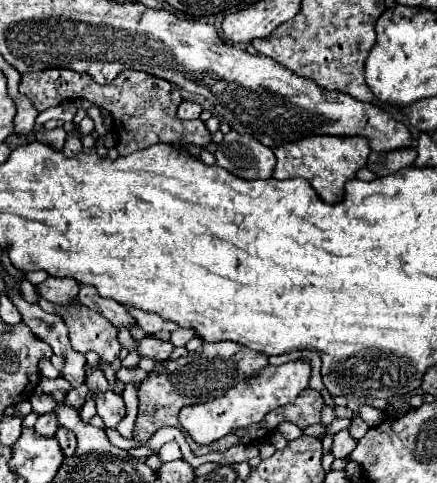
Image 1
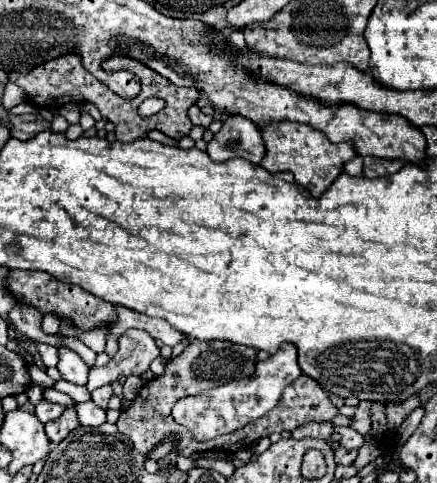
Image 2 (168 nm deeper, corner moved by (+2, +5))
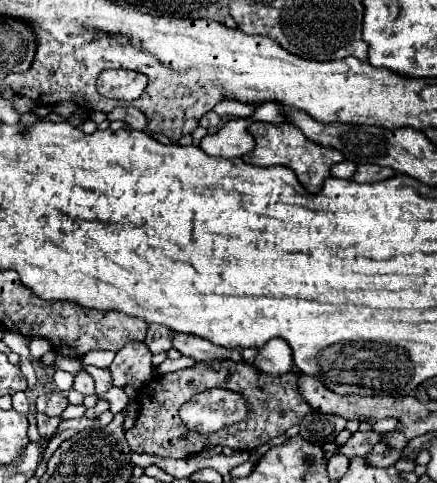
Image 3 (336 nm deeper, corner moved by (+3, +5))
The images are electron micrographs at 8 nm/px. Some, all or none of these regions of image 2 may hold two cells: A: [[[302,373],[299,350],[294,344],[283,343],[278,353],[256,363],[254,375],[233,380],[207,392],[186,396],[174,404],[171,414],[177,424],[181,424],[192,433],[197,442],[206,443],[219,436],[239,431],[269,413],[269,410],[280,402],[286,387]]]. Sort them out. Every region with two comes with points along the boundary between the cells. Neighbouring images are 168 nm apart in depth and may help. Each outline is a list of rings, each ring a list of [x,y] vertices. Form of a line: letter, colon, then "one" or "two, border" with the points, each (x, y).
A: one

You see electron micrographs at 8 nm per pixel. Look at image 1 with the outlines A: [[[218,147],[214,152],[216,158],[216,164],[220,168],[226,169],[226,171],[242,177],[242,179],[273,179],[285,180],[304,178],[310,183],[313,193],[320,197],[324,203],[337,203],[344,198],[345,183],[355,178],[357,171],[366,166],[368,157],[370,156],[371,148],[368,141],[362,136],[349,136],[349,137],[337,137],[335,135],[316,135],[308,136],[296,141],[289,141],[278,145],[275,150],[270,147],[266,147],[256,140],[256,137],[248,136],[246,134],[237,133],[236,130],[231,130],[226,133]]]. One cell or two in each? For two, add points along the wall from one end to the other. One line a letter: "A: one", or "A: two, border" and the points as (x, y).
A: two, border (274, 150), (275, 165), (271, 172), (272, 176)

